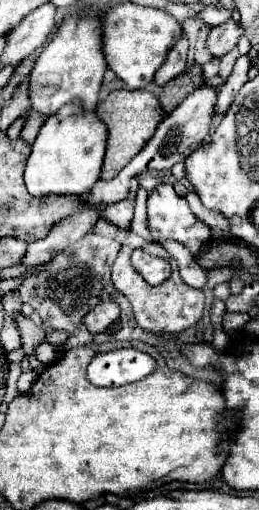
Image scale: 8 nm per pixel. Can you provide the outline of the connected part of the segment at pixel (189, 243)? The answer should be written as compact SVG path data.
M166 183L158 185L148 195L148 229L150 229L152 237L176 239L176 241L184 243L190 249L192 257L196 257L198 251L202 251L210 241L210 227L204 225L200 219L196 219L196 215L190 211L186 199L178 197L174 187L166 185Z

